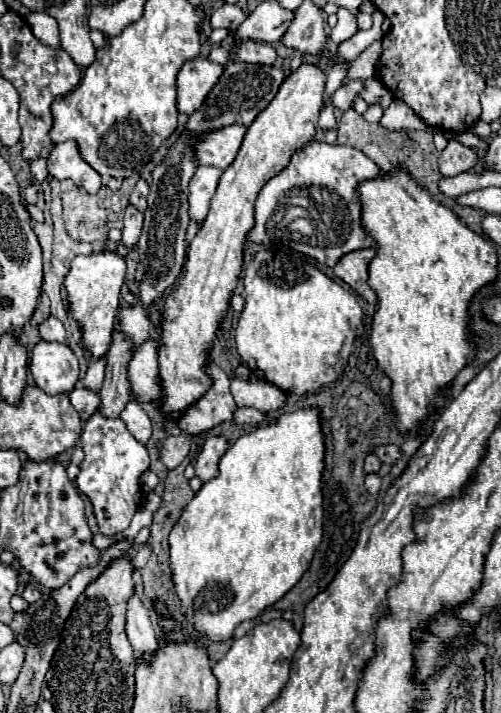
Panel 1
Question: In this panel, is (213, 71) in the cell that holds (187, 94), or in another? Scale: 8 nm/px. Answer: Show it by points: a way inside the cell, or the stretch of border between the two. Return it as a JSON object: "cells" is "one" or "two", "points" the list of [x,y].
{"cells":"one","points":[[198,92]]}

